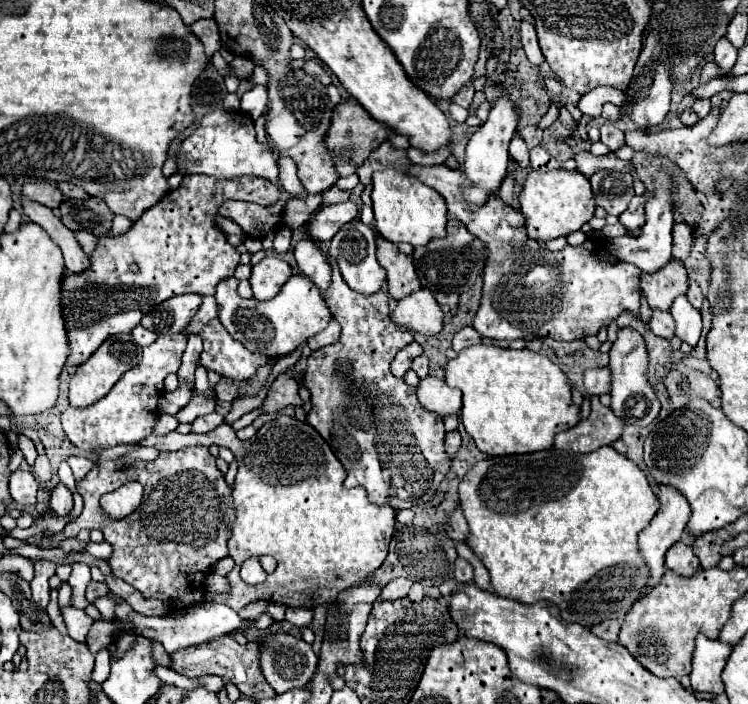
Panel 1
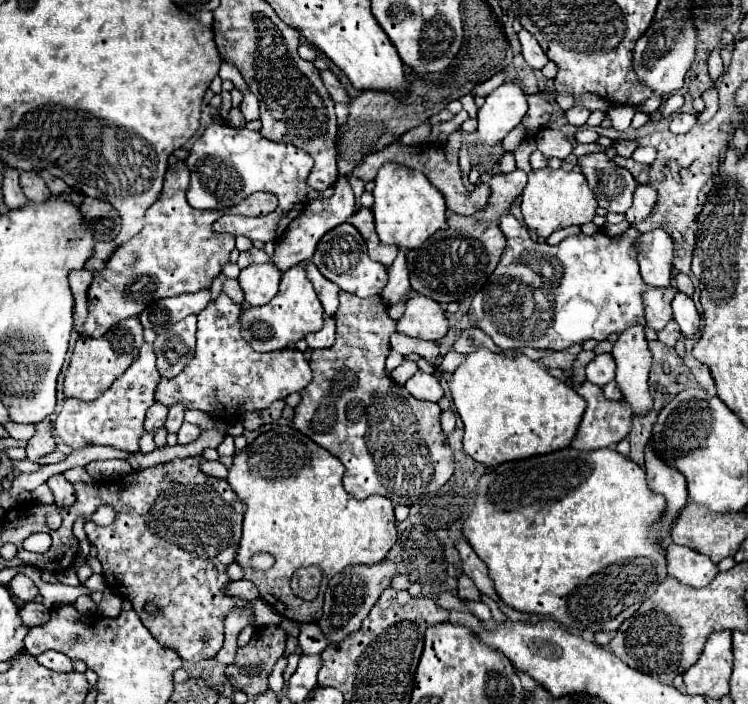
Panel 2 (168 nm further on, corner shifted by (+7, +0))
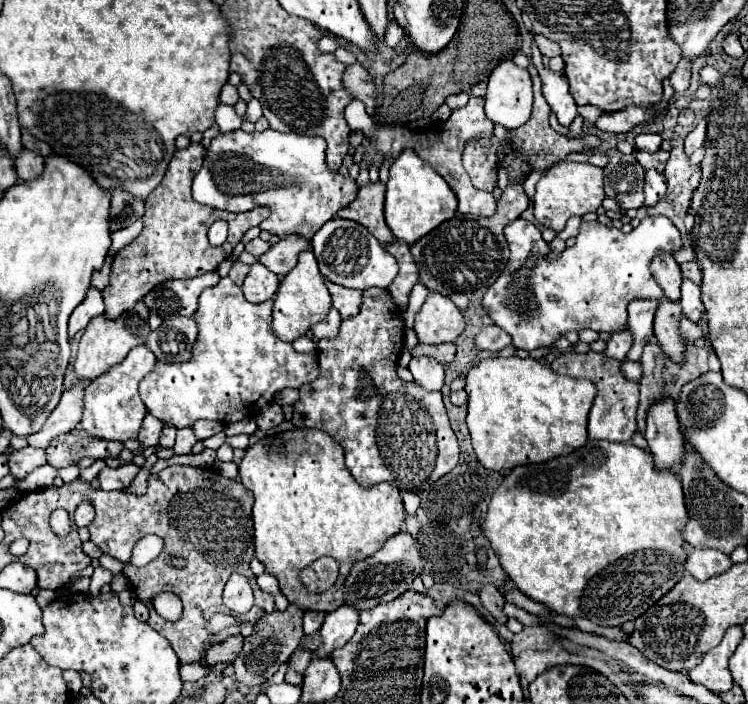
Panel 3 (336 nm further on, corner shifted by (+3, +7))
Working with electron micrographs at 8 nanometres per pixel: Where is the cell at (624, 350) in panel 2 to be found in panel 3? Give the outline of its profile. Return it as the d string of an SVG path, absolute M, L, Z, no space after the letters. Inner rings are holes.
M634 299L628 305L628 329L634 335L634 343L626 355L630 361L640 361L642 349L646 345L646 337L652 335L652 321L658 309L658 299Z

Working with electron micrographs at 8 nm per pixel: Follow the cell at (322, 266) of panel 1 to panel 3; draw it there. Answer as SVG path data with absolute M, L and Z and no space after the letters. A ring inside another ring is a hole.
M326 281L326 287L328 287L330 295L332 295L332 305L340 311L342 319L354 317L356 313L360 313L362 291L358 291L358 289L344 289L344 287L334 285L330 281Z

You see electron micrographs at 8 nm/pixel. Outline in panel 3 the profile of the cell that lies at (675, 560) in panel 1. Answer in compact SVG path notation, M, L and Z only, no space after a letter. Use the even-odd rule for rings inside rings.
M688 549L688 559L684 569L698 581L708 581L710 577L722 575L732 567L732 559L714 549Z

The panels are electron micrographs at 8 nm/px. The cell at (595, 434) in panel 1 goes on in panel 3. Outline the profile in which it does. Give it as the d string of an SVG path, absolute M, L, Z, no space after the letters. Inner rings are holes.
M568 351L562 353L554 363L550 365L556 373L562 375L572 375L576 379L590 379L596 389L596 401L590 411L590 421L588 421L588 435L590 439L608 439L608 441L618 441L626 443L632 439L636 431L636 409L638 409L638 381L630 381L622 375L620 371L620 361L616 359L606 359L602 353L576 353Z

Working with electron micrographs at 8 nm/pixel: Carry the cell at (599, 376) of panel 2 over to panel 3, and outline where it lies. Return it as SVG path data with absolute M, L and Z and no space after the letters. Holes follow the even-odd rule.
M626 327L626 329L622 329L622 331L612 333L604 355L606 355L606 357L614 357L614 359L618 359L618 361L624 361L630 345L632 345L632 333L630 333L628 327Z

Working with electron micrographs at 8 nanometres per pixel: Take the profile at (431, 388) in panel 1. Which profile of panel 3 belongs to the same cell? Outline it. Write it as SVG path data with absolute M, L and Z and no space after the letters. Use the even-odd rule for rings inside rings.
M412 357L408 369L414 381L428 391L440 391L444 383L444 367L434 357Z

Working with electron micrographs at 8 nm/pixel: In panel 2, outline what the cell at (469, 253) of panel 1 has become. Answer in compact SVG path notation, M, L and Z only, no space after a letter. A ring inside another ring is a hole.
M520 168L502 176L492 176L486 172L480 174L480 182L486 182L492 188L492 194L488 198L486 208L478 214L478 218L452 214L448 216L446 230L438 230L422 246L408 250L412 290L436 300L438 304L460 302L464 298L474 296L484 286L488 276L494 272L506 246L500 228L496 228L496 216L500 216L500 212L508 212L514 198L522 194L526 180L526 172Z

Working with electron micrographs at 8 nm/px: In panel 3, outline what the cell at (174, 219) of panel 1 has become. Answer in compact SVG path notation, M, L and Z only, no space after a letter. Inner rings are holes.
M192 143L186 149L178 149L172 161L168 163L162 183L156 187L156 191L148 195L146 213L142 219L142 233L124 249L120 249L114 257L110 285L102 293L106 303L106 317L118 317L120 313L132 309L136 301L140 301L152 287L162 281L190 279L208 271L216 271L218 265L232 255L242 235L250 227L260 225L270 215L270 209L266 207L252 209L248 213L232 213L196 203L192 197L192 179L200 171L204 155L206 147L202 147L202 143ZM218 219L224 219L230 225L230 233L224 245L212 247L208 243L208 229Z

